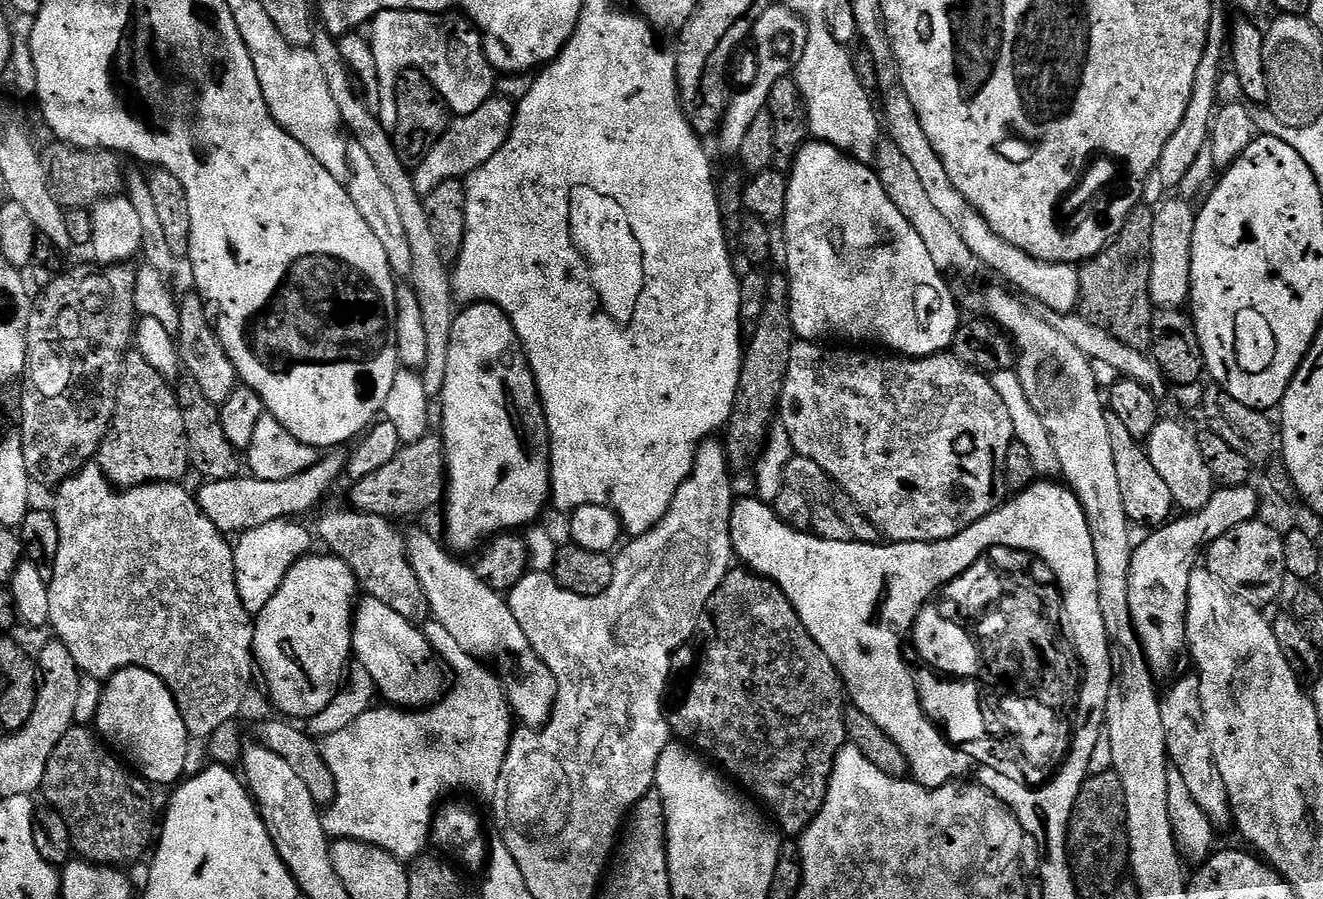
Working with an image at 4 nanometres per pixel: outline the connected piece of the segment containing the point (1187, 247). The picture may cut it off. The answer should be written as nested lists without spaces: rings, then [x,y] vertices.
[[[1184,198],[1168,200],[1161,208],[1155,209],[1154,230],[1152,231],[1152,265],[1150,266],[1150,298],[1157,309],[1183,309],[1192,295],[1190,282],[1190,258],[1197,209],[1191,208]]]

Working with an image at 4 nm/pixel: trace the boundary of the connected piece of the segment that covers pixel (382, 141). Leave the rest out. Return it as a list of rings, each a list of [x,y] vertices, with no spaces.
[[[323,30],[317,31],[310,47],[312,53],[318,58],[318,67],[326,77],[326,86],[330,90],[330,95],[338,105],[341,125],[346,129],[347,135],[358,146],[364,147],[366,154],[370,154],[371,161],[378,169],[378,175],[382,177],[382,182],[386,182],[386,190],[390,190],[395,204],[398,205],[402,227],[406,230],[407,241],[410,242],[410,262],[412,263],[410,287],[416,292],[418,306],[422,306],[422,327],[426,330],[426,362],[422,369],[422,379],[428,397],[439,397],[446,382],[446,362],[450,359],[450,330],[454,330],[458,311],[458,301],[452,295],[449,265],[444,264],[442,256],[438,254],[438,246],[434,243],[434,237],[426,219],[424,201],[421,193],[416,190],[413,173],[406,161],[398,154],[392,141],[392,133],[384,129],[379,115],[364,103],[361,93],[354,87],[354,77],[342,58],[342,50],[337,37]]]

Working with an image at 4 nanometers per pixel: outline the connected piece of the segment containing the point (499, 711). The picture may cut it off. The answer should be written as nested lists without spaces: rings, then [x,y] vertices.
[[[429,619],[422,631],[433,653],[447,667],[449,664],[453,672],[450,687],[435,704],[423,710],[383,706],[384,708],[372,708],[369,712],[364,712],[371,706],[372,696],[374,697],[372,679],[361,664],[353,663],[347,669],[346,679],[337,688],[336,696],[328,703],[326,710],[309,716],[306,720],[307,731],[313,737],[328,736],[324,744],[322,740],[319,749],[326,766],[330,766],[330,774],[334,774],[336,796],[322,812],[326,834],[332,840],[357,840],[373,844],[401,862],[412,862],[427,849],[425,846],[430,842],[432,821],[441,803],[440,796],[452,793],[455,788],[484,794],[495,790],[514,731],[514,713],[504,696],[501,677],[496,677],[485,661],[477,660],[469,652],[462,650],[462,646],[458,646],[458,642],[450,638],[442,622]]]

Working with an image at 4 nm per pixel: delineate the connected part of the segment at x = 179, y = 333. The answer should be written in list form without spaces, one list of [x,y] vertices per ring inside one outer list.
[[[199,294],[191,295],[185,300],[181,299],[178,304],[180,325],[174,335],[180,362],[186,375],[194,378],[194,382],[198,382],[202,394],[206,394],[206,398],[210,398],[210,402],[219,406],[226,402],[226,398],[230,398],[230,394],[238,386],[238,377],[234,370],[234,362],[230,362],[220,341],[220,336],[216,333],[213,317],[206,307],[204,297]]]

